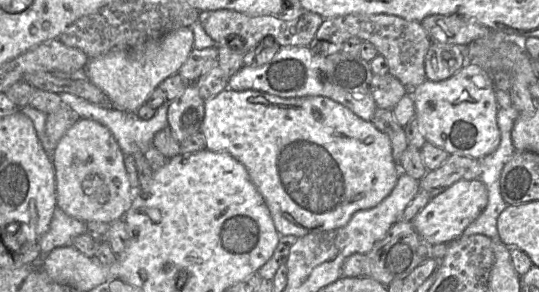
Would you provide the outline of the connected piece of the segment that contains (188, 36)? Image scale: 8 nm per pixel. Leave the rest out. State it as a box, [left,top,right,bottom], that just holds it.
[85,27,194,112]

